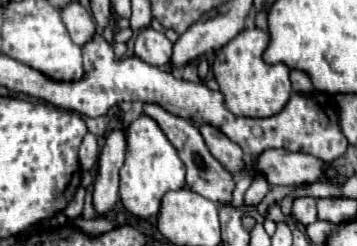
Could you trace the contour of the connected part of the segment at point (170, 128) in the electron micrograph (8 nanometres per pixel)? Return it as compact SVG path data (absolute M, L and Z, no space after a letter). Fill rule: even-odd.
M144 104L144 112L146 116L150 116L152 120L158 122L158 126L162 128L162 132L166 134L166 138L172 142L172 146L178 150L180 160L186 166L186 184L198 192L200 196L218 202L218 204L228 204L232 200L232 190L234 190L234 178L230 172L224 170L224 166L210 154L210 150L204 144L204 138L200 134L200 130L190 122L184 120L180 116L174 116L170 112L166 112L164 108L156 106L156 104Z

